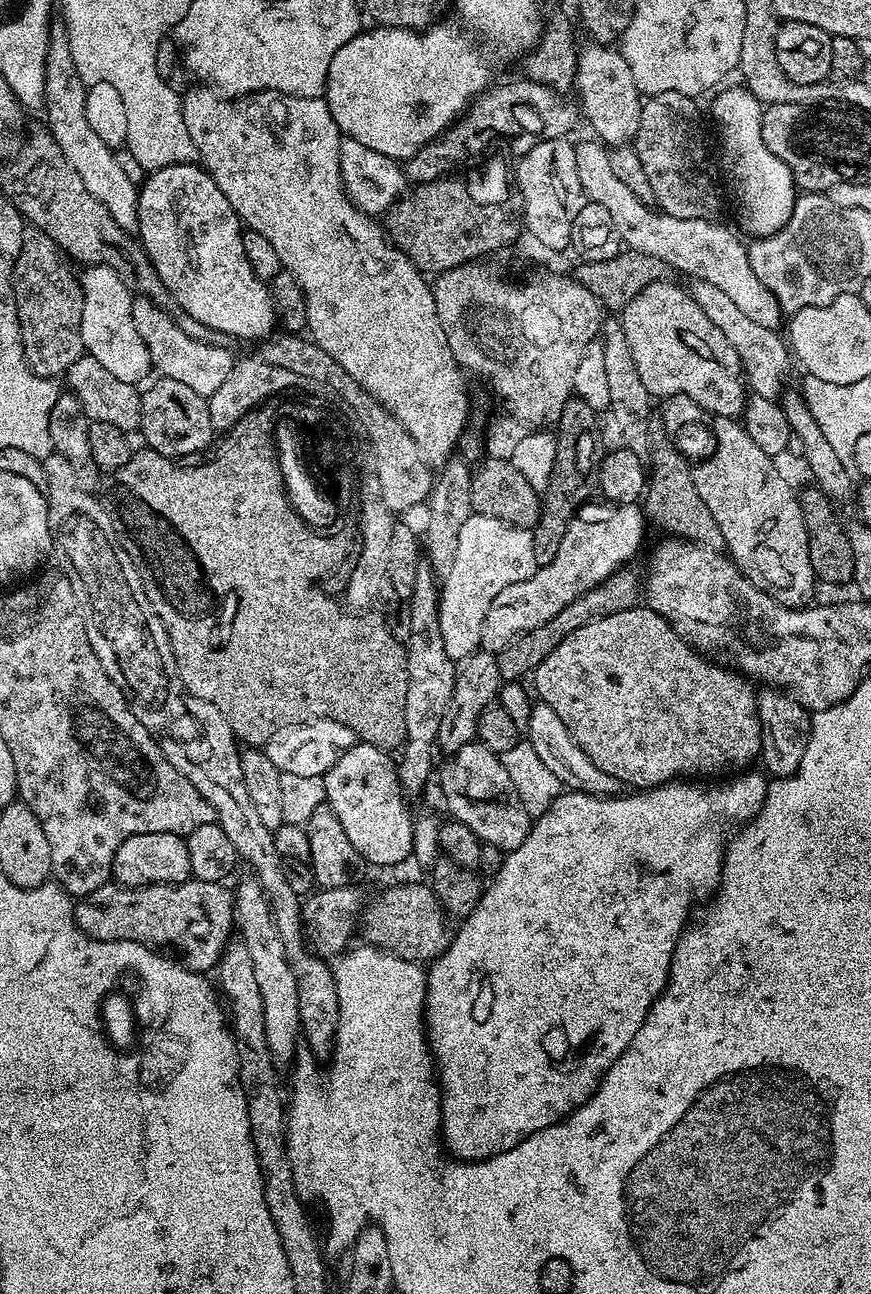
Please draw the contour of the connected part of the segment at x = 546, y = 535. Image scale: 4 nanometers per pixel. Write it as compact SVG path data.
M579 398L568 400L560 415L558 431L555 433L557 457L554 458L553 473L550 474L549 484L542 491L540 517L535 528L531 529L534 538L534 562L537 568L554 562L554 554L558 550L564 531L568 528L568 521L575 517L576 509L593 499L597 491L595 471L601 448L600 424L596 420L599 420L598 413Z

